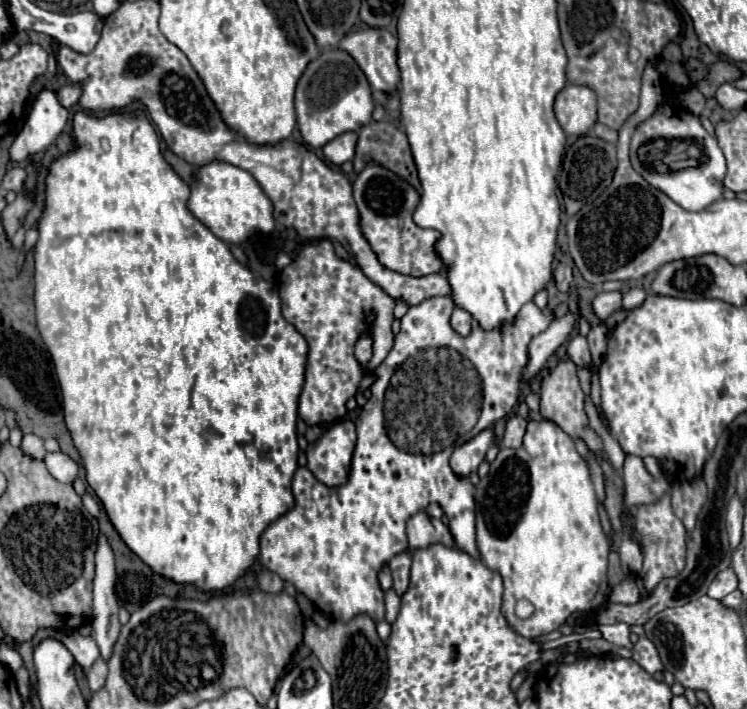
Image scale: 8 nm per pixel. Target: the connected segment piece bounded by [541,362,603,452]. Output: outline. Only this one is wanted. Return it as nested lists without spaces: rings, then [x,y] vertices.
[[[559,362],[555,366],[555,370],[541,382],[541,416],[545,420],[555,422],[563,432],[567,432],[571,438],[583,438],[587,442],[587,446],[597,452],[601,450],[601,440],[599,436],[589,428],[585,410],[583,410],[583,402],[585,402],[585,394],[581,390],[579,378],[577,378],[577,366],[573,362]]]

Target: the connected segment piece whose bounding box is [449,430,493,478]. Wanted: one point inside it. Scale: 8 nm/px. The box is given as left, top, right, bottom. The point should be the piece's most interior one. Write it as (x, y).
(466, 458)

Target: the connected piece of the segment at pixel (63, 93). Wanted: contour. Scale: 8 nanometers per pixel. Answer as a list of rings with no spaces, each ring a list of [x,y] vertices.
[[[71,84],[71,86],[63,86],[57,92],[57,98],[63,104],[63,108],[71,108],[79,100],[79,94],[81,94],[81,88],[77,84]]]

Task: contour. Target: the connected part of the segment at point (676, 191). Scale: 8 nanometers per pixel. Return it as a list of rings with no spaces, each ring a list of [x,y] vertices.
[[[665,106],[635,128],[631,138],[631,164],[653,188],[665,192],[689,212],[701,212],[723,198],[725,156],[717,140],[701,126],[699,118],[679,106]]]

